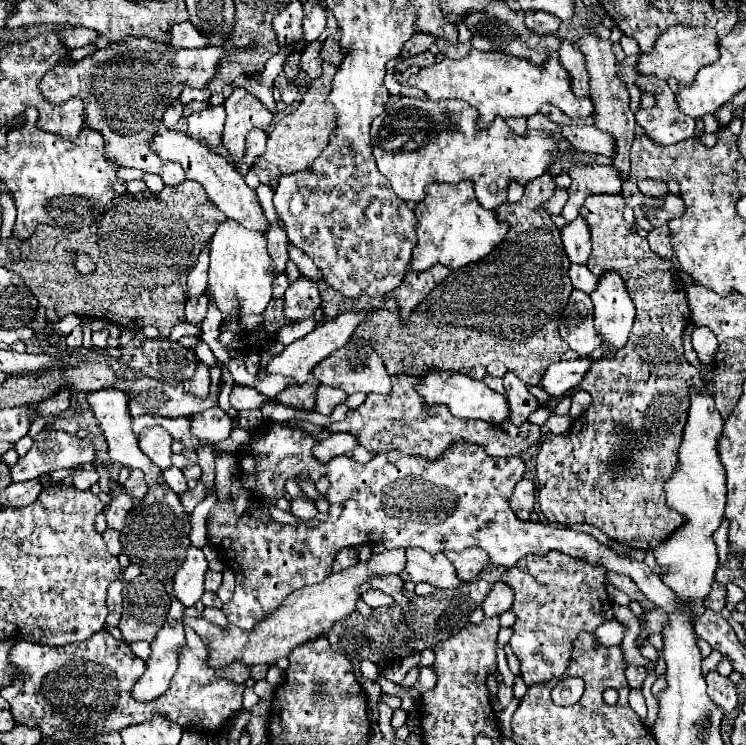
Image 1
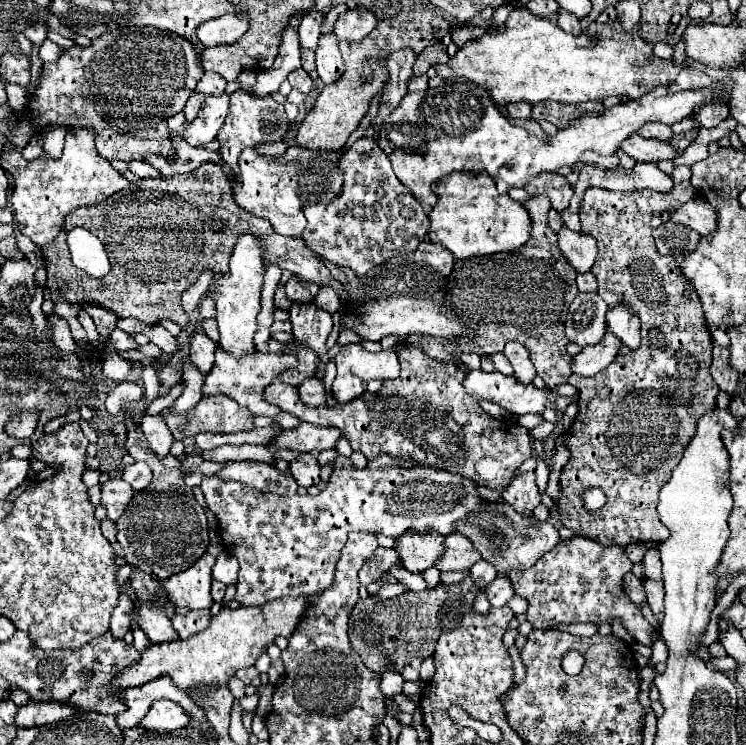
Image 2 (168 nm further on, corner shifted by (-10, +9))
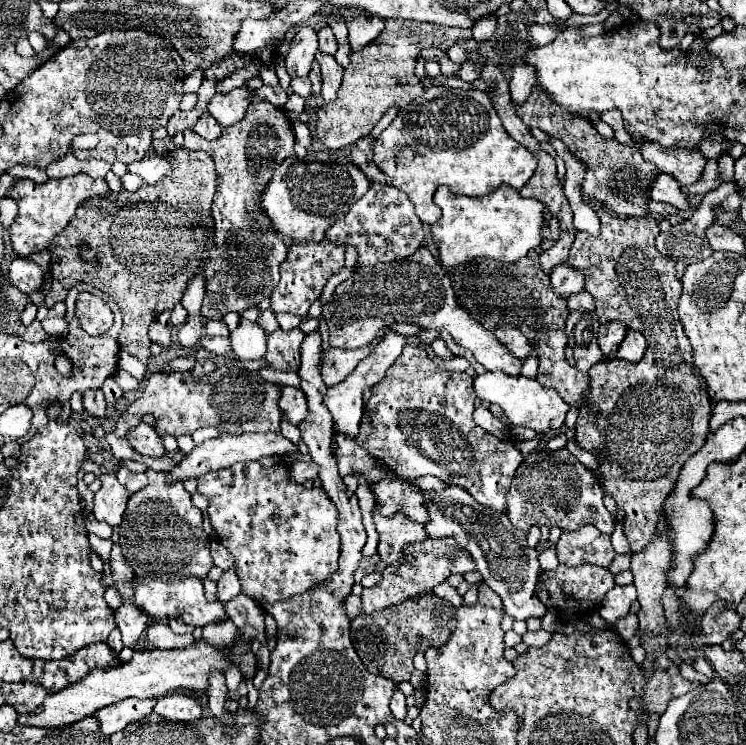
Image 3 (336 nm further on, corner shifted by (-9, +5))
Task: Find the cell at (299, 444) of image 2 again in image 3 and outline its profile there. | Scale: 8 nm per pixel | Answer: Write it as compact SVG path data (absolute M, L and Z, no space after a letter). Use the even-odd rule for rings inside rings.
M245 433L245 435L219 435L217 439L203 441L201 445L193 447L191 453L187 453L169 473L167 481L187 481L187 479L199 479L201 475L209 471L221 471L225 467L231 467L237 461L255 461L261 457L273 457L273 455L285 455L289 451L295 451L295 445L289 443L281 433Z

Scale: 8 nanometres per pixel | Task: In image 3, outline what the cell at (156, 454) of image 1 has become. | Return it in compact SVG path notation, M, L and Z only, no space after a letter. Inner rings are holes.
M139 423L137 427L133 427L125 439L129 441L129 445L143 457L161 457L165 453L161 437L157 435L157 431L153 427L149 427L147 423Z

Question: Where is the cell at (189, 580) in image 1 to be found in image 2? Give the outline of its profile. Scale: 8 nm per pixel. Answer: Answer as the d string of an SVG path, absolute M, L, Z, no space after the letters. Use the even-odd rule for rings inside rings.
M210 553L202 555L190 569L176 573L164 581L164 589L168 599L176 607L190 609L208 609L212 605L210 583L212 583L212 565L214 557Z

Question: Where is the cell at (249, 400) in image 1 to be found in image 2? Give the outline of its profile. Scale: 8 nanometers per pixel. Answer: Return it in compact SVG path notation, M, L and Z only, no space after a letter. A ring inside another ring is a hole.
M402 349L398 359L402 367L400 377L386 381L378 393L362 393L354 403L306 407L298 399L298 389L278 379L264 389L264 399L296 415L300 421L318 427L338 427L352 449L362 451L366 459L388 453L412 459L418 465L460 473L490 489L506 487L512 481L512 473L532 457L528 429L488 415L474 397L466 395L462 387L466 371L462 367L434 361L420 349Z

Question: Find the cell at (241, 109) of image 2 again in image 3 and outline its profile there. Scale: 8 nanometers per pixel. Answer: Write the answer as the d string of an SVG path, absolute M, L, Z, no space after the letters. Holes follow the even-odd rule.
M255 99L245 117L239 123L225 127L221 137L215 141L207 141L189 129L183 134L185 148L205 151L217 167L217 191L211 203L211 217L215 235L213 241L217 241L217 249L223 259L227 255L227 243L237 243L237 257L231 261L231 269L217 271L217 275L207 283L201 309L205 319L223 319L231 311L241 313L259 305L279 283L279 265L287 257L287 243L273 223L265 219L265 211L261 211L261 191L269 185L275 167L285 159L295 157L295 133L285 111L277 109L269 101ZM223 191L231 191L235 197L219 195Z

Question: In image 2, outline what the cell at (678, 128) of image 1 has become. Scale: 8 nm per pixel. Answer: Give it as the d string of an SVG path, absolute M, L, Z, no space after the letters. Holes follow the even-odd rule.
M712 103L708 105L708 109L700 109L694 113L694 119L702 125L702 127L712 127L712 125L718 125L722 119L726 119L730 113L728 113L728 107L726 105L720 105L720 103Z

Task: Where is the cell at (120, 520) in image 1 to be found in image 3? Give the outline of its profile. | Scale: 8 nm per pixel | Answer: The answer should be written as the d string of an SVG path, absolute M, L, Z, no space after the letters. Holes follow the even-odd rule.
M109 473L109 479L101 483L101 489L95 493L93 515L97 521L105 521L111 527L117 527L123 521L129 491L117 481L115 473Z

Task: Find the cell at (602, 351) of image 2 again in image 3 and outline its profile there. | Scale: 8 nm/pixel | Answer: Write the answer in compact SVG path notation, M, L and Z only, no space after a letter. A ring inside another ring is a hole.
M609 321L599 327L599 347L605 353L605 357L611 357L611 353L615 353L619 349L627 331L629 331L629 327L619 321Z

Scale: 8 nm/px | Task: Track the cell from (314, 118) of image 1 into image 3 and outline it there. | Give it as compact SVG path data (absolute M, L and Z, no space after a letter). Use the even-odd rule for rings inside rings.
M405 19L385 21L383 33L373 43L369 43L369 47L351 53L351 65L345 69L339 97L317 111L317 139L321 147L341 149L359 141L361 137L369 135L369 131L391 107L403 109L413 99L423 95L425 85L413 73L417 53L427 47L447 51L461 39L473 39L473 33L467 29L461 31L455 27L441 27Z

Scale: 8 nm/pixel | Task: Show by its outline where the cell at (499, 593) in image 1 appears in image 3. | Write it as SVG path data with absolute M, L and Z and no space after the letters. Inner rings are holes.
M481 583L477 587L477 595L479 595L479 603L485 605L485 607L495 607L495 609L503 609L503 601L501 597L491 589L491 587L485 587L485 583Z

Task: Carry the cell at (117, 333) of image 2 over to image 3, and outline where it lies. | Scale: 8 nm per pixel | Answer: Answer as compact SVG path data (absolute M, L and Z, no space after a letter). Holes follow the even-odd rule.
M121 351L121 361L119 361L119 367L121 367L123 371L127 371L129 375L133 375L139 383L145 379L147 367L145 367L145 365L143 365L137 357L133 357L133 355L125 353L125 351Z

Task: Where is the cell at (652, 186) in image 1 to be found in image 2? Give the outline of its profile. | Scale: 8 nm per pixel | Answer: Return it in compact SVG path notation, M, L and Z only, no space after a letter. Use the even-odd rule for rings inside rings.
M688 181L676 183L670 193L644 189L616 193L588 187L580 205L582 233L598 239L598 257L592 273L598 279L600 297L608 305L614 305L620 299L630 303L632 311L638 313L642 321L642 345L638 349L622 345L616 359L604 371L594 377L570 375L568 379L568 383L578 389L580 399L572 429L560 435L570 451L570 459L560 471L560 497L556 509L564 527L582 531L584 537L602 545L626 547L630 543L662 543L670 535L668 527L658 519L658 493L662 483L670 477L670 471L678 465L686 443L692 439L698 417L716 407L716 395L720 389L710 375L712 337L706 329L702 305L698 303L698 295L690 293L690 297L686 297L690 281L682 275L676 259L658 253L650 227L654 215L665 209L678 209L690 197L694 197L694 187ZM590 487L600 487L606 493L606 505L600 511L582 509L582 491Z

